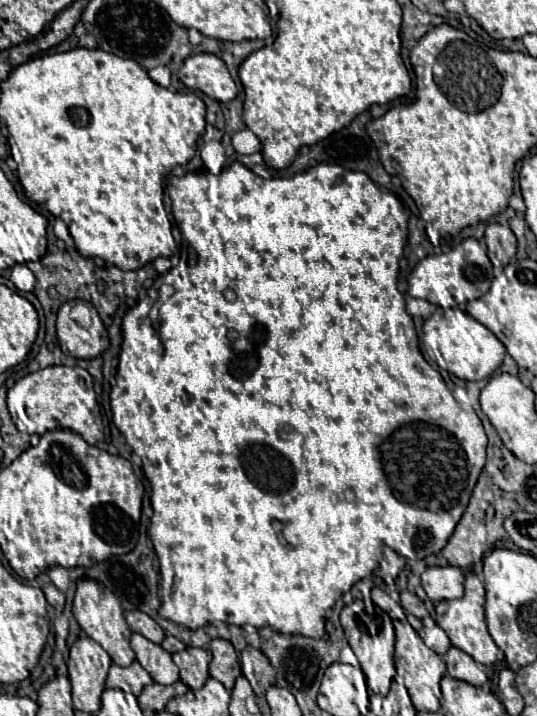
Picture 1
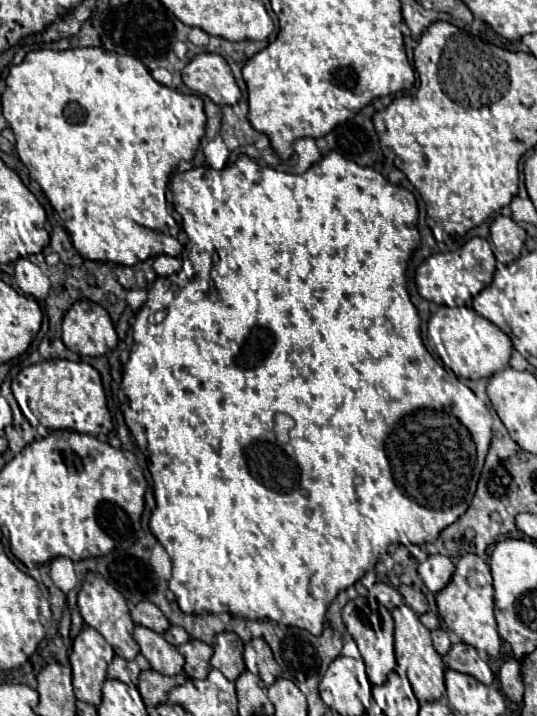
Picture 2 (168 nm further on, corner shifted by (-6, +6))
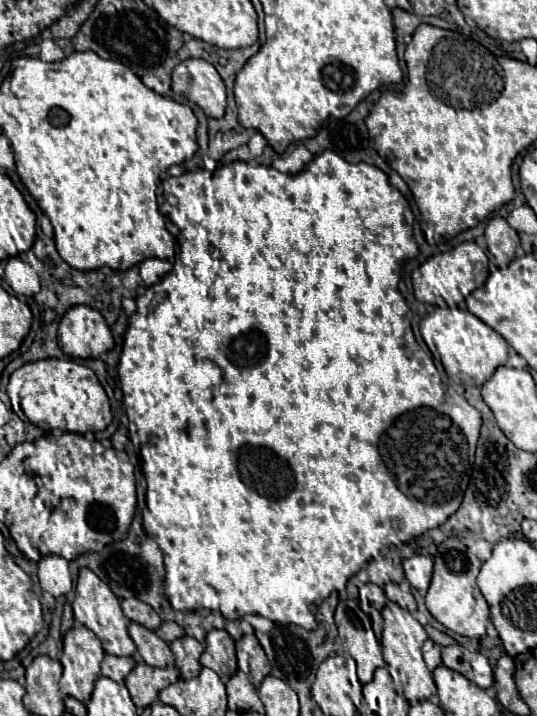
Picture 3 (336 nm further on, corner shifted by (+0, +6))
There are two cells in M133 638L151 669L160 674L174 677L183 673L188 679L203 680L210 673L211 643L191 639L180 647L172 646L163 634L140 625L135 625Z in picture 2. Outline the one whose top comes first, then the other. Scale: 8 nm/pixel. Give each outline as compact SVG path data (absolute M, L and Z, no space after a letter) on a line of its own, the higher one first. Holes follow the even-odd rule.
M135 625L133 638L151 669L170 677L184 673L184 656L180 654L178 647L166 642L163 634L146 626Z
M191 639L178 647L184 656L184 673L188 679L203 680L210 673L213 648L211 643L199 639Z

